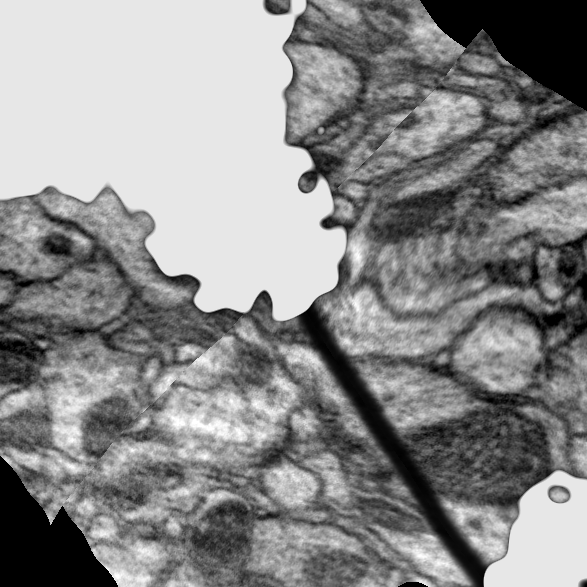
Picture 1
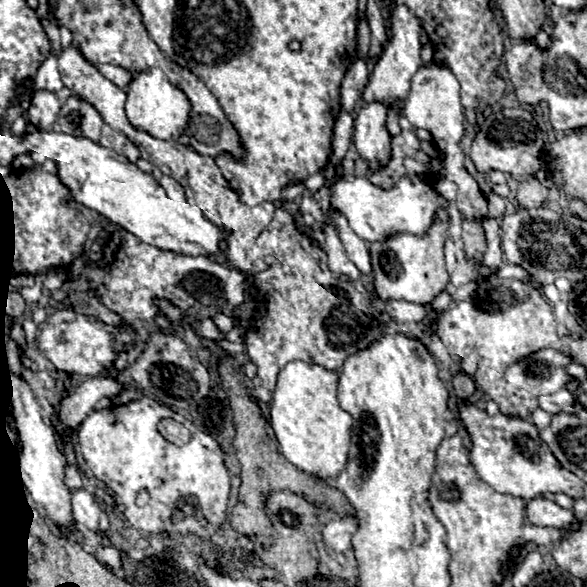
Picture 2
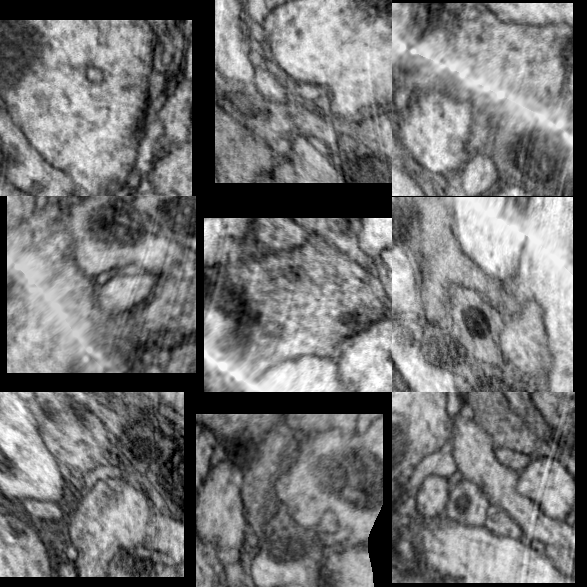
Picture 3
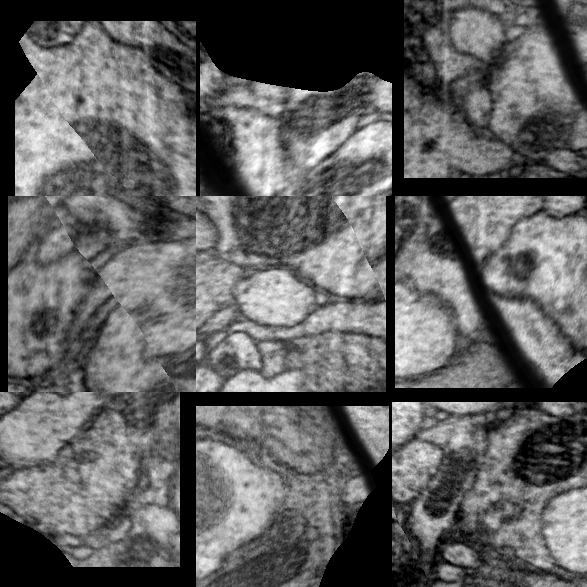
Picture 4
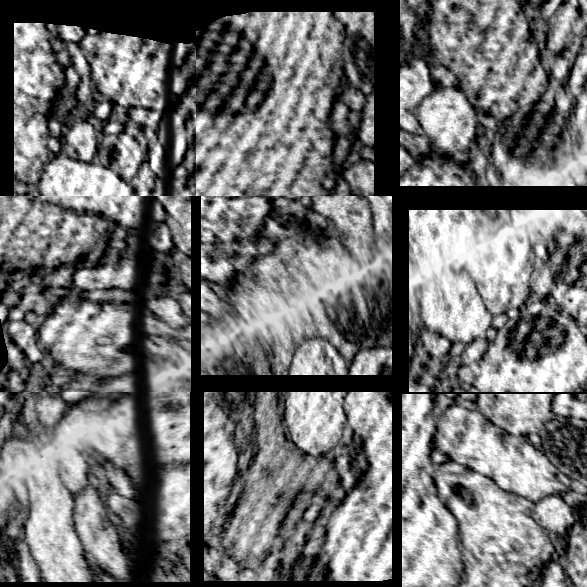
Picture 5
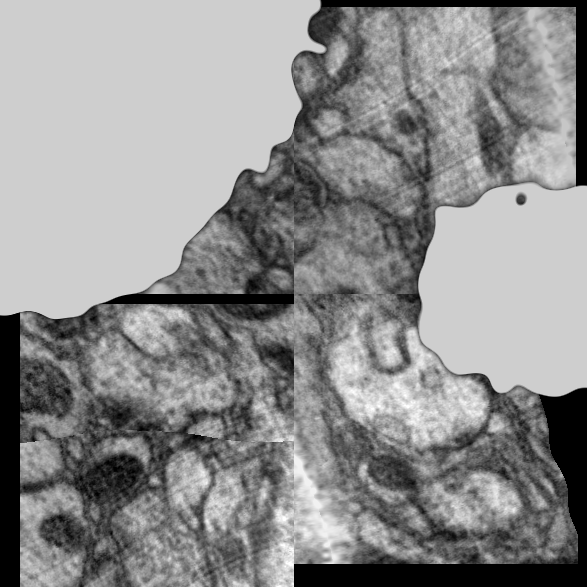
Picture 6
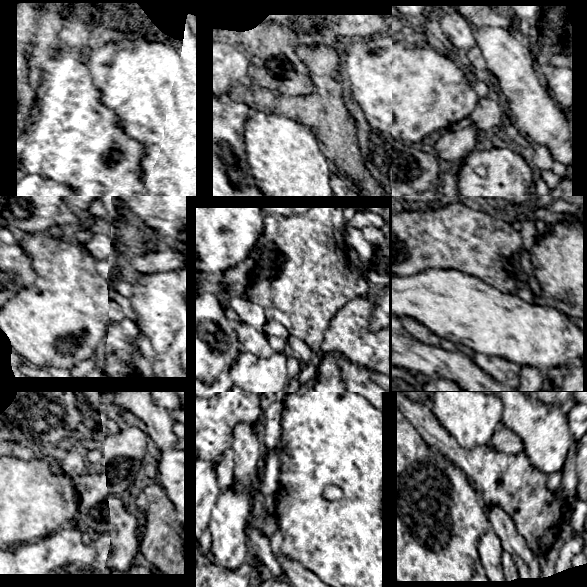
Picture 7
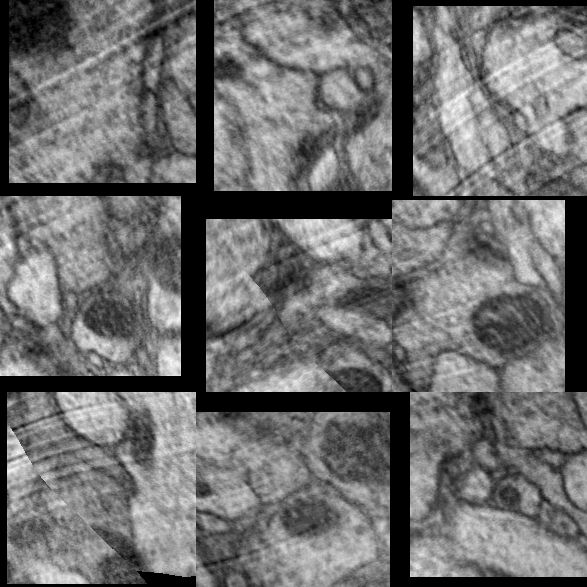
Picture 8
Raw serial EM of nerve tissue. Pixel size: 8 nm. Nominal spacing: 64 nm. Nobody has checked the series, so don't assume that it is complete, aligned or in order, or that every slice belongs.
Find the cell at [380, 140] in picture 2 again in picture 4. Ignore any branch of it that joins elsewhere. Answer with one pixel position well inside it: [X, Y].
[480, 107]

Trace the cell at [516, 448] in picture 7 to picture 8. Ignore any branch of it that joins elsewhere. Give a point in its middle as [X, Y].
[554, 459]

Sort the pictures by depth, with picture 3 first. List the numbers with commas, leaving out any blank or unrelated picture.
3, 7, 2, 8, 6, 5, 1, 4

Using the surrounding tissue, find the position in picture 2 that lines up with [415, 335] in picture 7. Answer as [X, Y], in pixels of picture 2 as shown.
[179, 184]

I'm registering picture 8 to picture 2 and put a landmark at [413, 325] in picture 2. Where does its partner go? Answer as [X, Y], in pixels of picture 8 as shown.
[221, 537]

